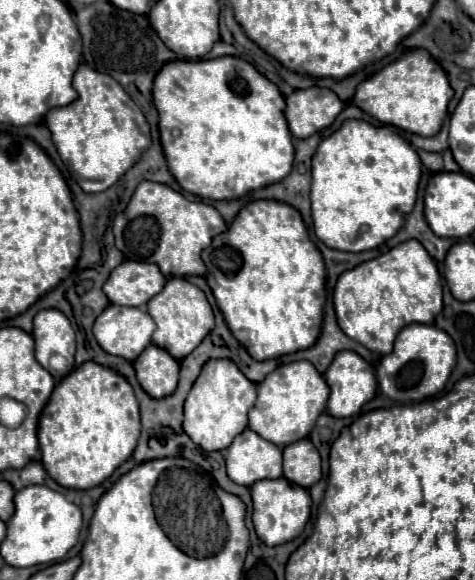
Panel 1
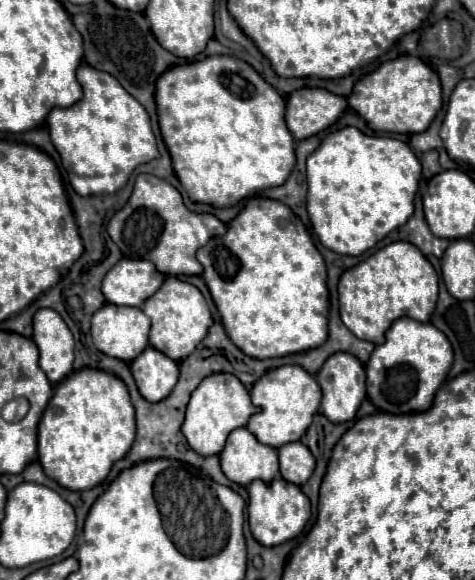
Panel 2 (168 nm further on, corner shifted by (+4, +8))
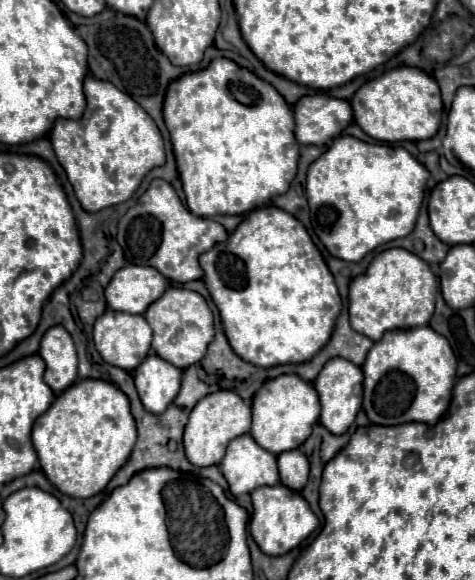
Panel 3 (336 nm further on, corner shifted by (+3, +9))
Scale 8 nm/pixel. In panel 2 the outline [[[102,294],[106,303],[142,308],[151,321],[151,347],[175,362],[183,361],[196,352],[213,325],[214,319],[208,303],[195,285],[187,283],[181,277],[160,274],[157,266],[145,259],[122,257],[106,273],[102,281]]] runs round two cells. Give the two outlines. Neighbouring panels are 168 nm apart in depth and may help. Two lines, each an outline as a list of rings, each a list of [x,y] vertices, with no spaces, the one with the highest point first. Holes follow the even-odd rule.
[[[122,257],[106,273],[102,281],[102,294],[106,303],[142,308],[147,299],[163,286],[165,278],[151,261]]]
[[[166,276],[163,286],[142,306],[143,312],[151,321],[151,347],[175,362],[183,361],[196,352],[214,321],[207,304],[195,285],[187,283],[181,277]]]

